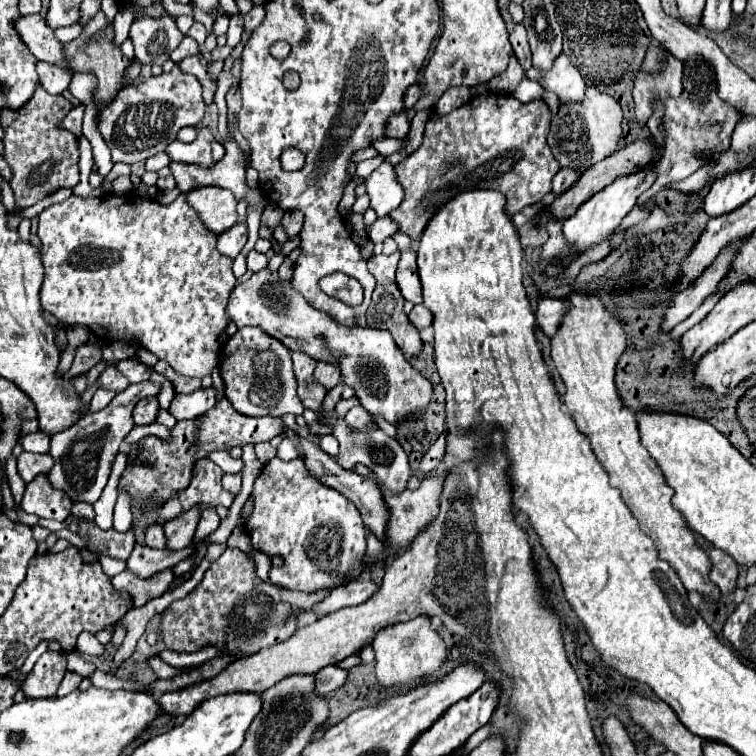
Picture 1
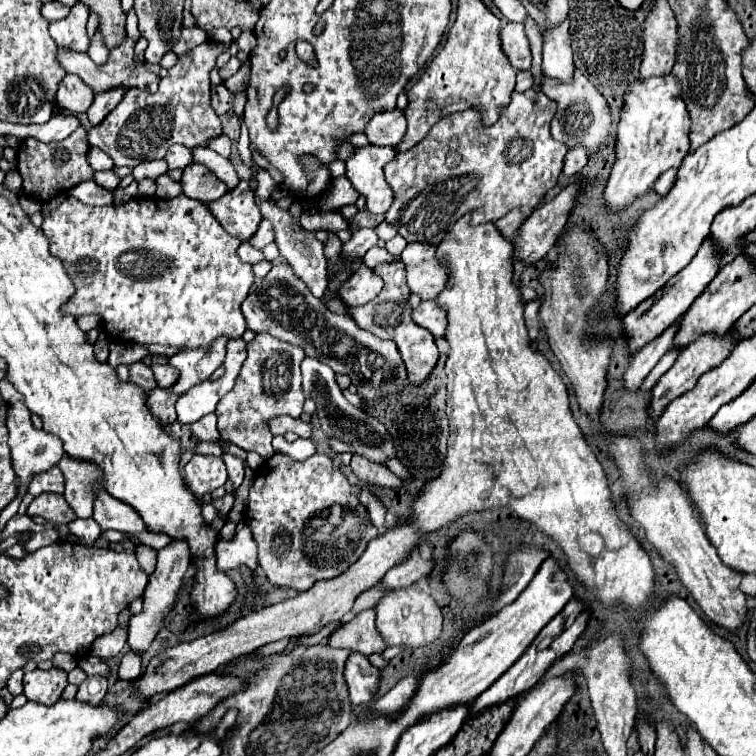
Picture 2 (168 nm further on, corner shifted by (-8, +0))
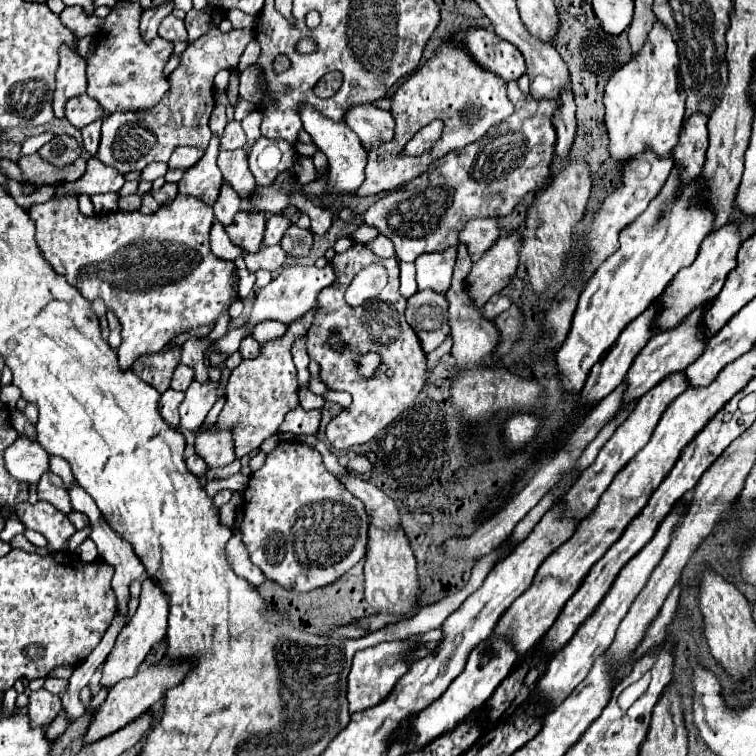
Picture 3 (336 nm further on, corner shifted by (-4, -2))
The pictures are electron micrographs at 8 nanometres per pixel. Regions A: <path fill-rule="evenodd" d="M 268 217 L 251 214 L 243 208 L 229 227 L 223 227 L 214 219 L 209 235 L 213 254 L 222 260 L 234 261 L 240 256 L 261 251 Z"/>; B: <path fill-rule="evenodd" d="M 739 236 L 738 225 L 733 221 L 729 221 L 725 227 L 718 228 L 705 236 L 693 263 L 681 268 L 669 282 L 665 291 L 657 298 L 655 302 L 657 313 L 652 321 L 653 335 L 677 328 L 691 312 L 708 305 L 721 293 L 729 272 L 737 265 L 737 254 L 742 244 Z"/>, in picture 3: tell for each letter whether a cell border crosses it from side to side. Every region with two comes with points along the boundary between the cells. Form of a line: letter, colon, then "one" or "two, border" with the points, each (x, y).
A: two, border (224, 227), (223, 229), (228, 238), (244, 254)
B: one

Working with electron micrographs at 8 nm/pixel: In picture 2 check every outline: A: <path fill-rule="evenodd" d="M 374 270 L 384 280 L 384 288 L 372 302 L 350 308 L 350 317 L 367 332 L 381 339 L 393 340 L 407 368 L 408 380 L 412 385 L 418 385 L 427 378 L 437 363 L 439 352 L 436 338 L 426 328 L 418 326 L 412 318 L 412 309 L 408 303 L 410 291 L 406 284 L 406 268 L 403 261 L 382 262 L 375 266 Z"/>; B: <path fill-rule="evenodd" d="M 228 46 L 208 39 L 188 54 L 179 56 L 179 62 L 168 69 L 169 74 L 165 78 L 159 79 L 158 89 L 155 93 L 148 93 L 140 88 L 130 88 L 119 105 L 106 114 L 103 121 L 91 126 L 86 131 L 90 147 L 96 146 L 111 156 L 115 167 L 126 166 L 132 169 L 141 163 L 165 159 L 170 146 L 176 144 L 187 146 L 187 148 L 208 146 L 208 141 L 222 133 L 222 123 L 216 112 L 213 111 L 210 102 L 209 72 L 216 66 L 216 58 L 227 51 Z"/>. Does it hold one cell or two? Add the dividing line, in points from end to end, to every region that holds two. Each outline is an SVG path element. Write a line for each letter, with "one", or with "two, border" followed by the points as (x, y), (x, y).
A: one
B: one

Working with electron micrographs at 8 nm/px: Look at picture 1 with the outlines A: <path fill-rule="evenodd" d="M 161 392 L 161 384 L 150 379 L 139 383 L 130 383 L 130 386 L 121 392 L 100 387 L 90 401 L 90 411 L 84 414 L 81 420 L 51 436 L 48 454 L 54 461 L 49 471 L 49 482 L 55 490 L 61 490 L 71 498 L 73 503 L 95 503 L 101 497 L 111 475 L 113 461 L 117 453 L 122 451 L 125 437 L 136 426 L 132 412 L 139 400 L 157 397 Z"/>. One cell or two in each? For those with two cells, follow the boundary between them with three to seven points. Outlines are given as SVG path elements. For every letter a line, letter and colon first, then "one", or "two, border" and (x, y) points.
A: two, border (118, 393), (101, 409), (89, 411)

